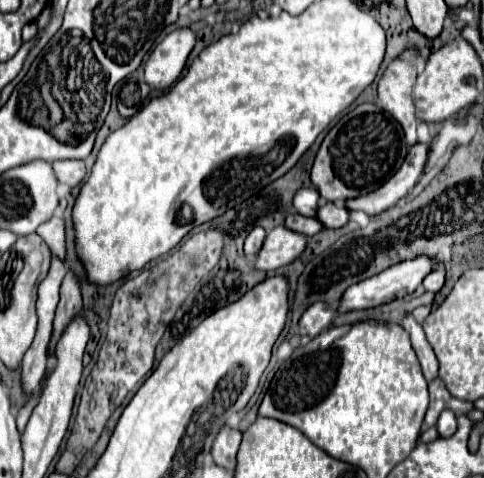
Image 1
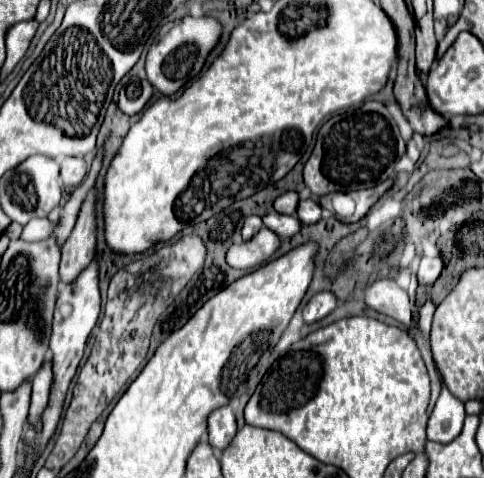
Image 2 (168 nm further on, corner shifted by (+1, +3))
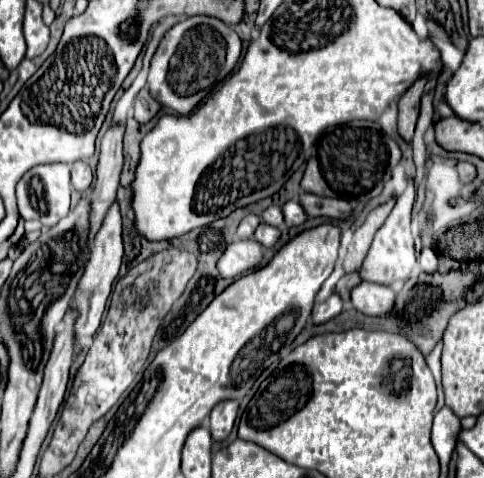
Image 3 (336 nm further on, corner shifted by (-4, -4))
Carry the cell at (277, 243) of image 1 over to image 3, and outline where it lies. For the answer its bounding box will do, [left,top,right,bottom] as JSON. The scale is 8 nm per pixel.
[217,238,263,278]

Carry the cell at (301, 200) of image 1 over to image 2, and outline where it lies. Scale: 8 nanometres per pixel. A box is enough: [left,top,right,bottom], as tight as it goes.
[274,191,300,215]

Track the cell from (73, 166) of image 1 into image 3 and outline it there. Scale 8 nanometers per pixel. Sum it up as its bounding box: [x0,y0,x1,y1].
[71,162,93,192]

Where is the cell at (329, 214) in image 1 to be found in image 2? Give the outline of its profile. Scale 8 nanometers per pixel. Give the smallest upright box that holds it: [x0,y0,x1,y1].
[298,199,322,225]

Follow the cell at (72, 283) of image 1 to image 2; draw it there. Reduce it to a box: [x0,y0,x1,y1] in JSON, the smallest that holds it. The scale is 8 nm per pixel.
[60,191,96,283]

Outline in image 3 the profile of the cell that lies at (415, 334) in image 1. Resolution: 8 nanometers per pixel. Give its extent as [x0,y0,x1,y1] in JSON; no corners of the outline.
[351,282,395,316]

